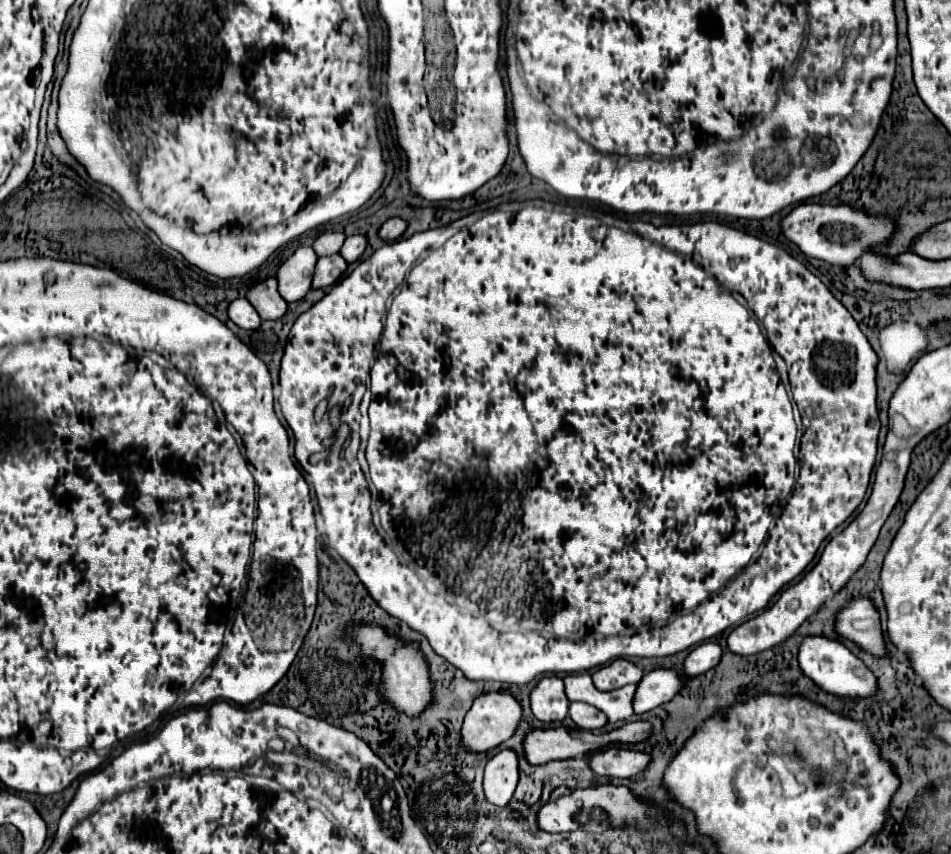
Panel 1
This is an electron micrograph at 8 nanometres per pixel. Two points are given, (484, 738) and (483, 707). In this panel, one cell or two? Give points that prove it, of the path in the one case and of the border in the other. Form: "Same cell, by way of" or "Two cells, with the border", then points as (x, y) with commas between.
Same cell, by way of (500, 721)

